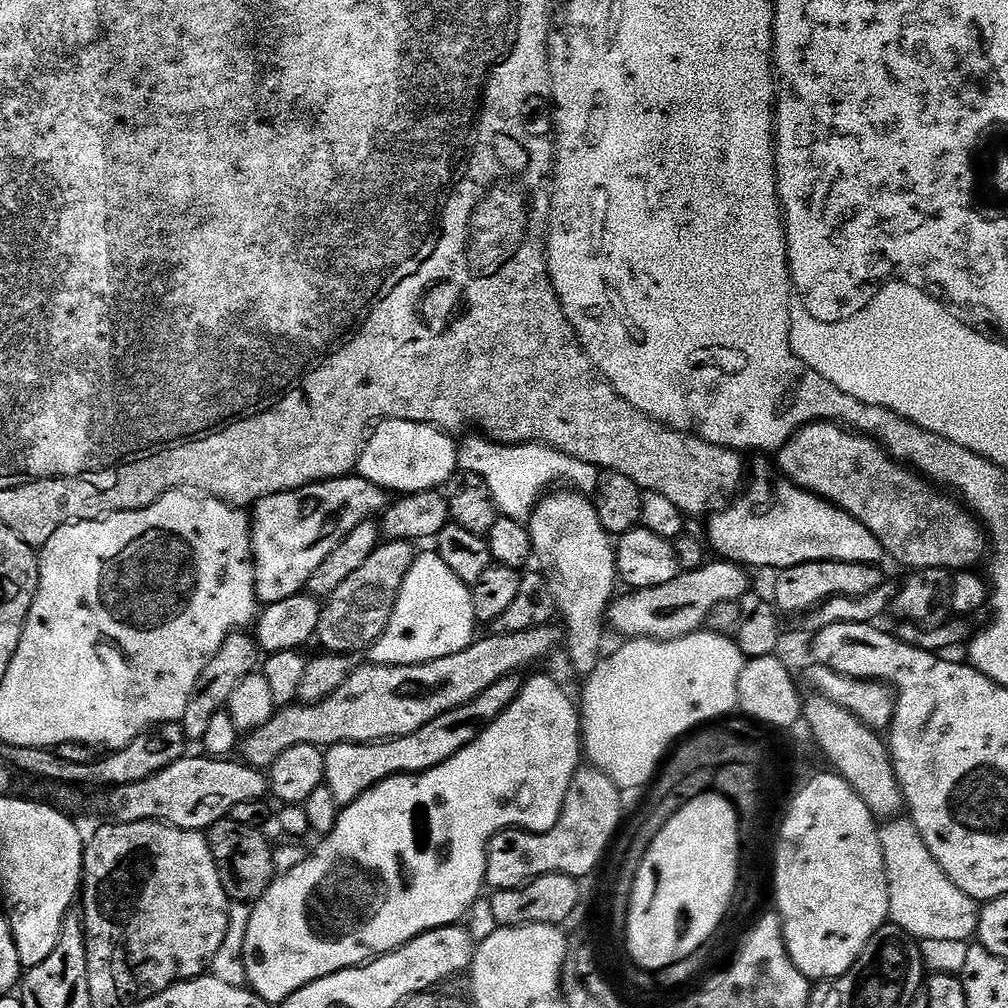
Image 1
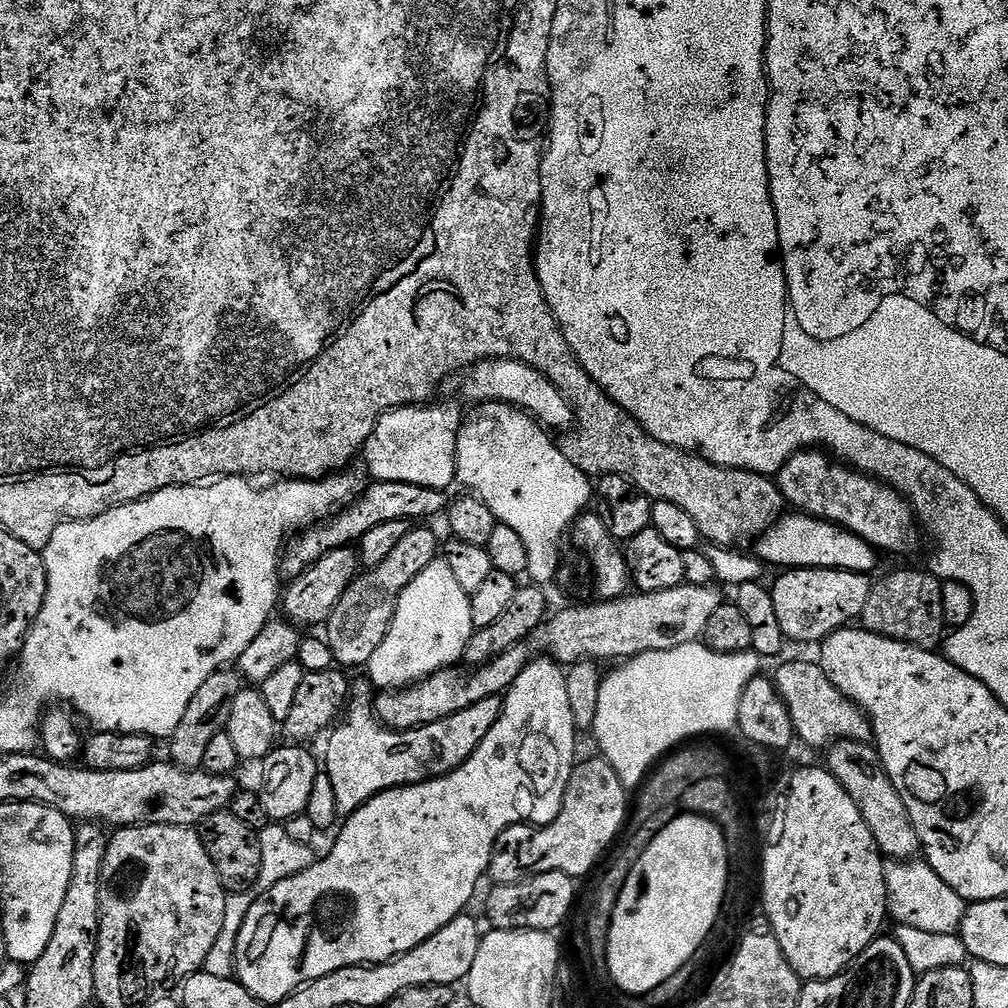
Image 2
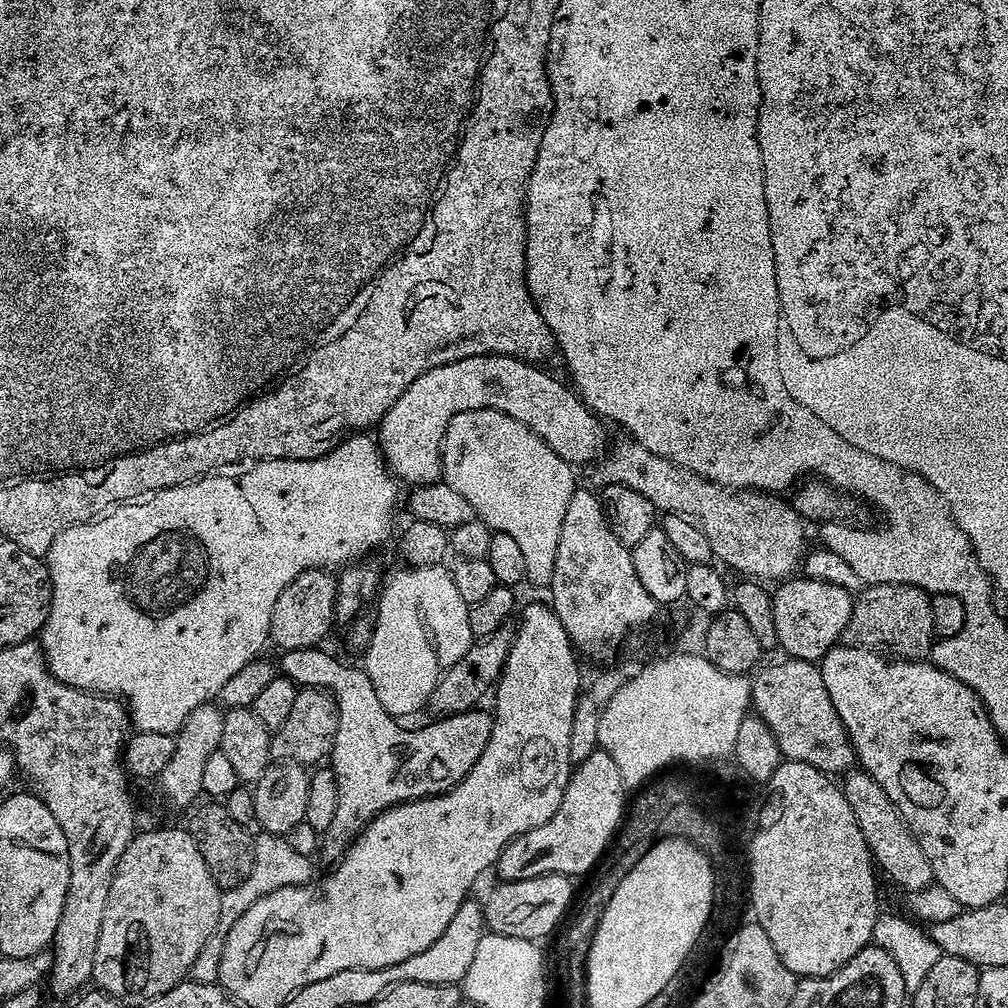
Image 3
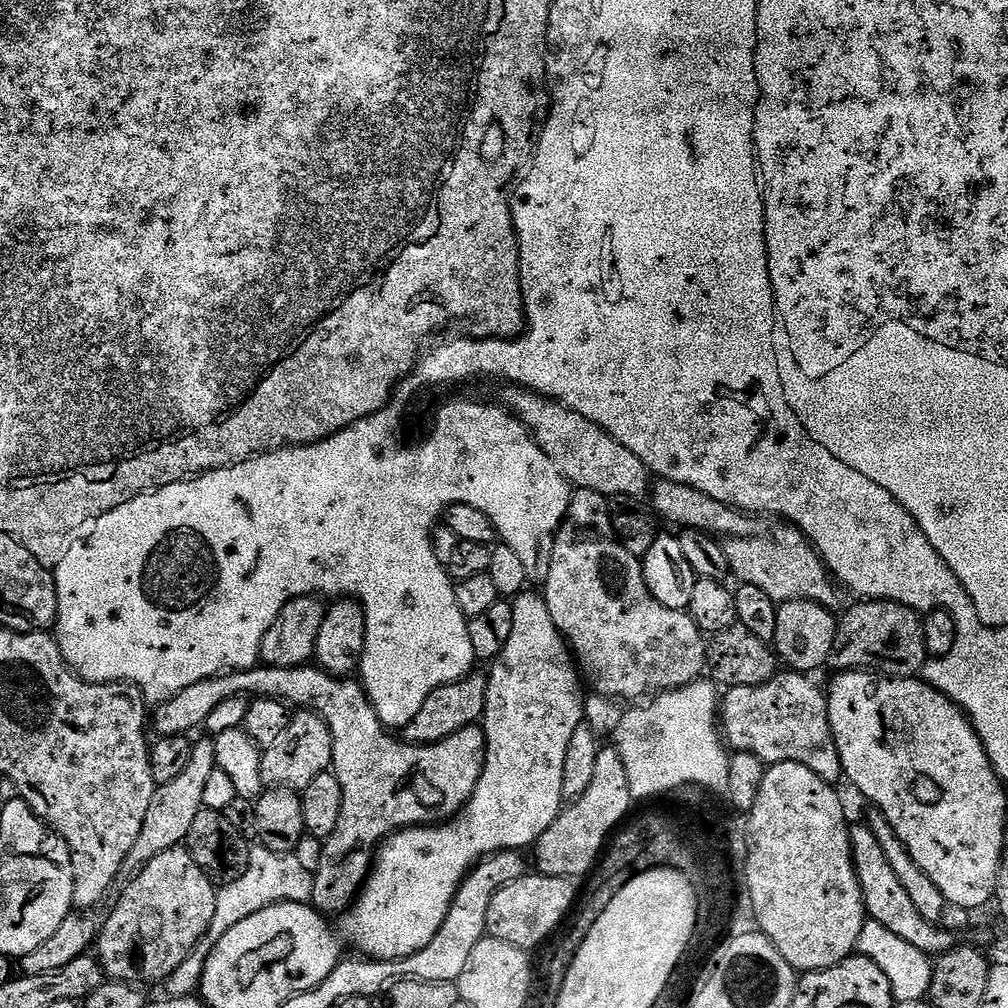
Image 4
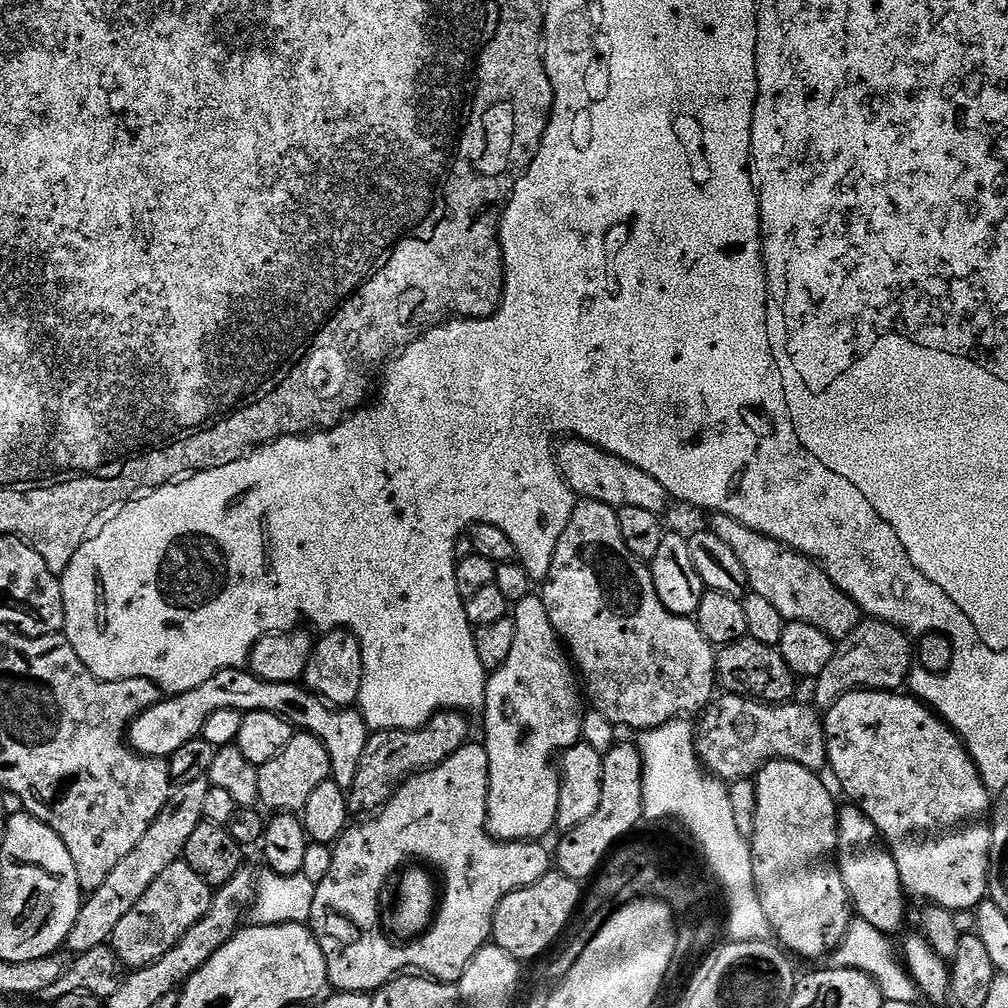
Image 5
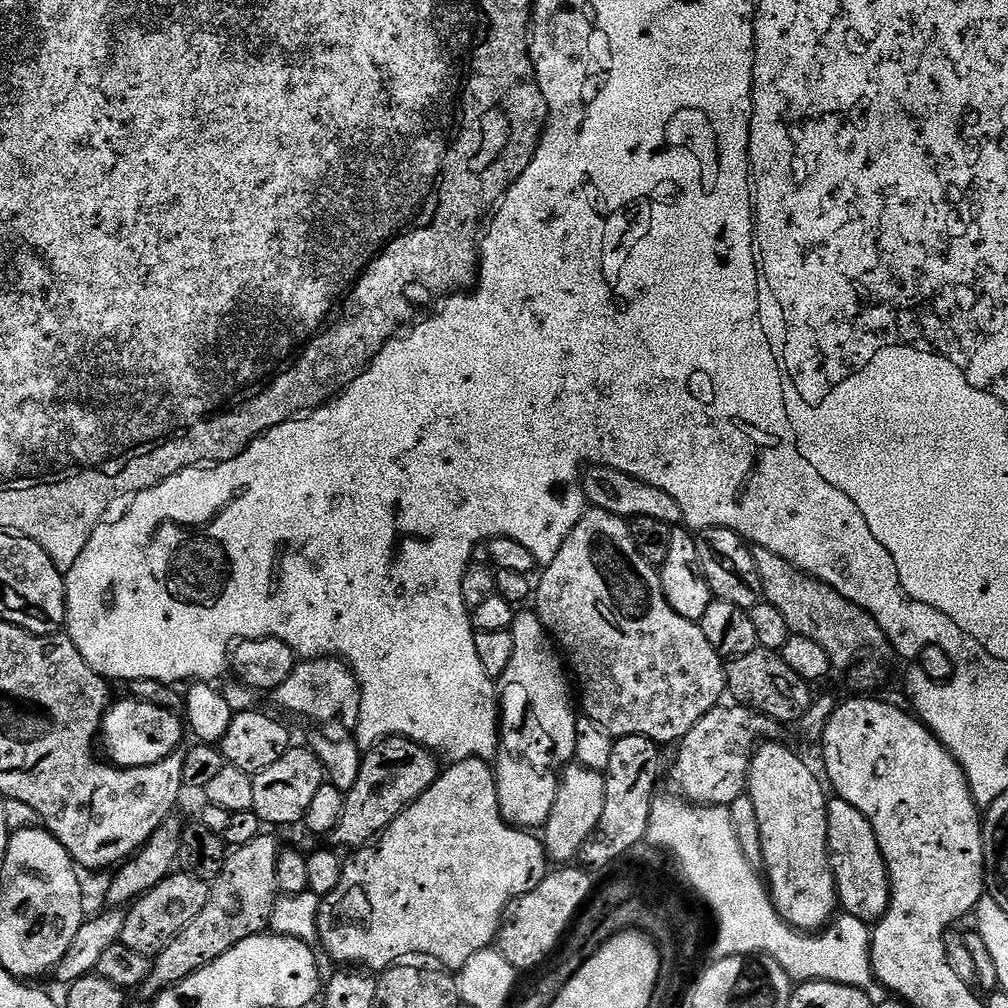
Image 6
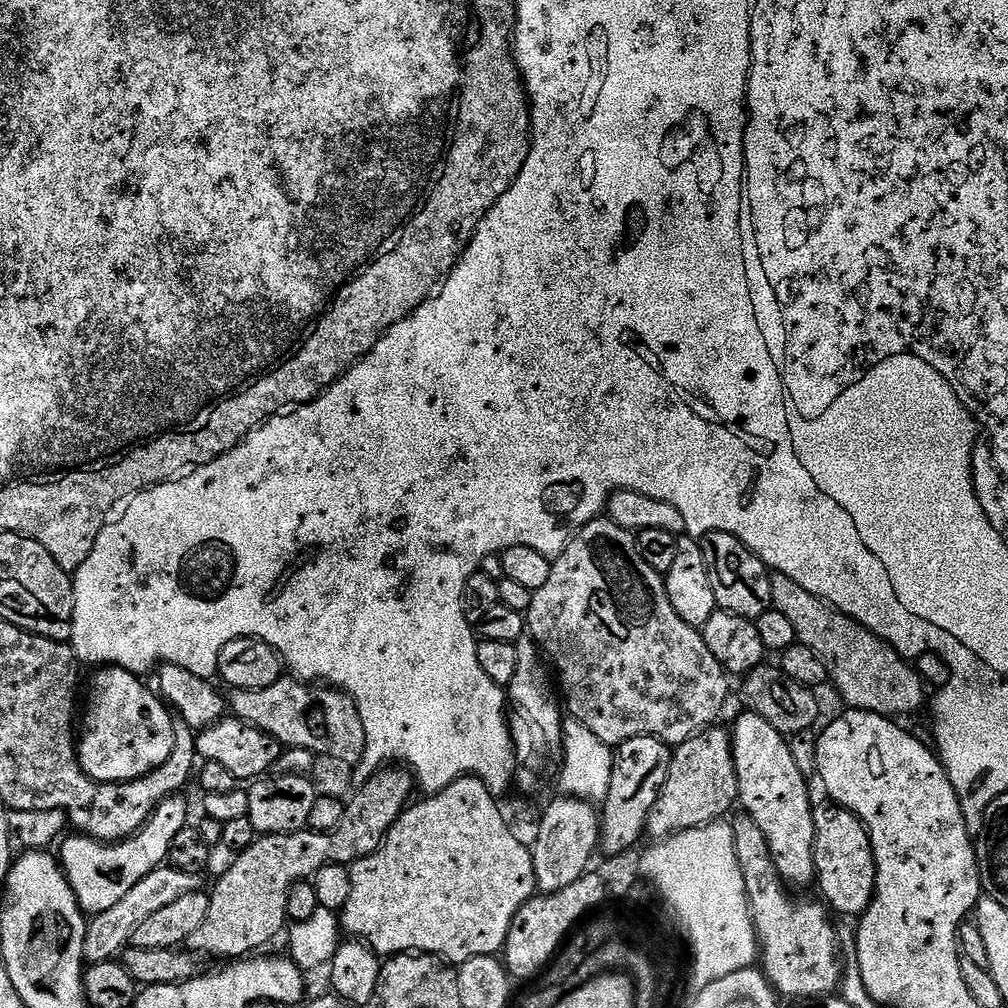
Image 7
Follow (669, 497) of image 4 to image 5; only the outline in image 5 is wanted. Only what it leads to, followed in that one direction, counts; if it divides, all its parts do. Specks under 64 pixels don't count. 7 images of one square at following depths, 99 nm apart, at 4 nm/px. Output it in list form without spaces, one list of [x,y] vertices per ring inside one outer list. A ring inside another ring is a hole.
[[[716,514],[711,520],[710,531],[722,538],[722,542],[726,542],[730,550],[734,550],[738,562],[742,562],[749,589],[762,594],[762,598],[767,598],[777,608],[778,614],[782,614],[784,621],[806,622],[810,626],[818,626],[818,630],[826,633],[833,642],[845,640],[860,625],[860,607],[841,588],[836,587],[836,583],[816,561],[785,548],[774,538],[742,526],[742,522],[729,516]]]

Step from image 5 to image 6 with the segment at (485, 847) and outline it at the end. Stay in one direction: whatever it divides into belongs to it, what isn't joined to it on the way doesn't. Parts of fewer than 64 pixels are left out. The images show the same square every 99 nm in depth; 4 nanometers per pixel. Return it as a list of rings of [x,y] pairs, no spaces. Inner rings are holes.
[[[473,756],[469,760],[457,760],[455,762],[449,763],[447,767],[441,771],[438,779],[430,786],[430,790],[426,790],[420,795],[406,810],[402,810],[398,814],[398,818],[394,818],[394,822],[387,828],[386,831],[381,832],[378,839],[371,846],[365,846],[363,848],[355,849],[351,853],[352,857],[347,857],[344,860],[344,879],[340,881],[340,885],[334,889],[329,896],[323,897],[320,902],[320,913],[318,914],[318,944],[324,947],[324,952],[332,960],[337,960],[337,965],[340,966],[363,966],[365,969],[371,970],[373,973],[379,974],[386,968],[392,967],[393,964],[403,961],[405,958],[416,958],[412,956],[433,956],[435,963],[437,965],[443,966],[448,970],[458,970],[462,966],[466,966],[466,962],[470,962],[470,958],[474,958],[474,954],[479,952],[487,952],[493,947],[494,941],[497,939],[500,930],[500,919],[504,916],[504,912],[508,908],[508,903],[512,900],[518,899],[522,894],[526,894],[530,890],[534,890],[534,886],[538,886],[538,882],[542,882],[545,876],[548,875],[550,871],[550,861],[548,859],[548,853],[544,851],[544,841],[539,835],[533,834],[528,830],[521,830],[508,823],[504,819],[504,815],[500,813],[500,803],[498,802],[498,790],[496,789],[496,774],[493,765],[487,760],[479,760]]]

